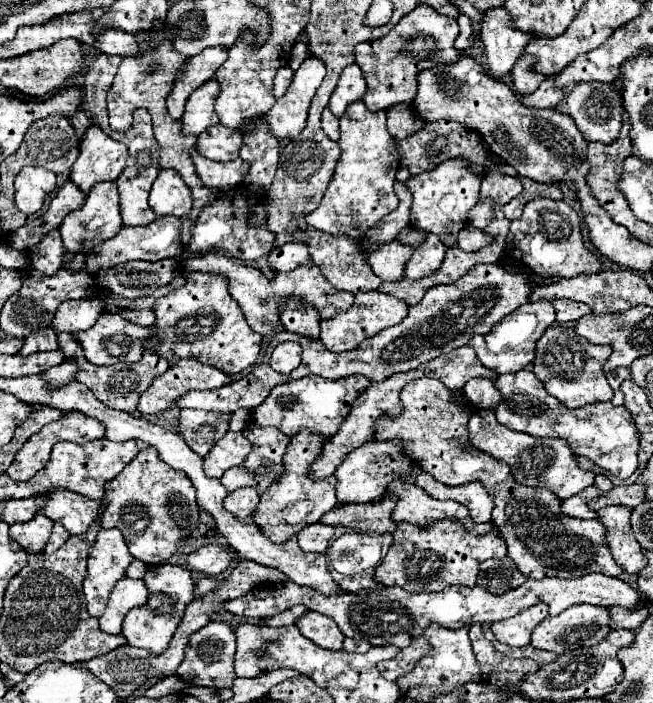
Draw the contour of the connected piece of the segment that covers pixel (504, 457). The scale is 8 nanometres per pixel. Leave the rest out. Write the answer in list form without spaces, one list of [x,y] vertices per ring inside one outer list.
[[[492,409],[474,411],[470,417],[470,423],[468,423],[468,431],[470,431],[470,443],[476,449],[488,453],[492,459],[506,461],[510,465],[514,479],[520,485],[544,487],[544,489],[552,491],[554,495],[558,495],[560,501],[580,493],[584,487],[594,485],[594,473],[582,471],[576,465],[574,453],[568,449],[568,443],[564,439],[552,439],[552,437],[538,439],[538,437],[526,435],[526,433],[512,431],[496,421],[496,415]]]

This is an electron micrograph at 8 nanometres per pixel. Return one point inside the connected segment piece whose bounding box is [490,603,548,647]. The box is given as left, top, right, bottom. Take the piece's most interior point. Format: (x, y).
(516, 631)

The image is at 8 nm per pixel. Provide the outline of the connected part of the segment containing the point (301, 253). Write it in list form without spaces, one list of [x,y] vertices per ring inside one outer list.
[[[286,243],[286,245],[280,245],[280,247],[270,251],[268,265],[290,269],[290,267],[302,265],[308,259],[310,259],[310,255],[308,255],[308,245],[306,243]]]

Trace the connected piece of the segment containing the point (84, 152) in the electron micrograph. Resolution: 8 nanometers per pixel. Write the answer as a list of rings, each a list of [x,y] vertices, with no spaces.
[[[88,127],[80,141],[80,155],[72,165],[70,181],[80,187],[84,195],[100,181],[114,181],[126,165],[126,145],[110,139],[100,127]]]

